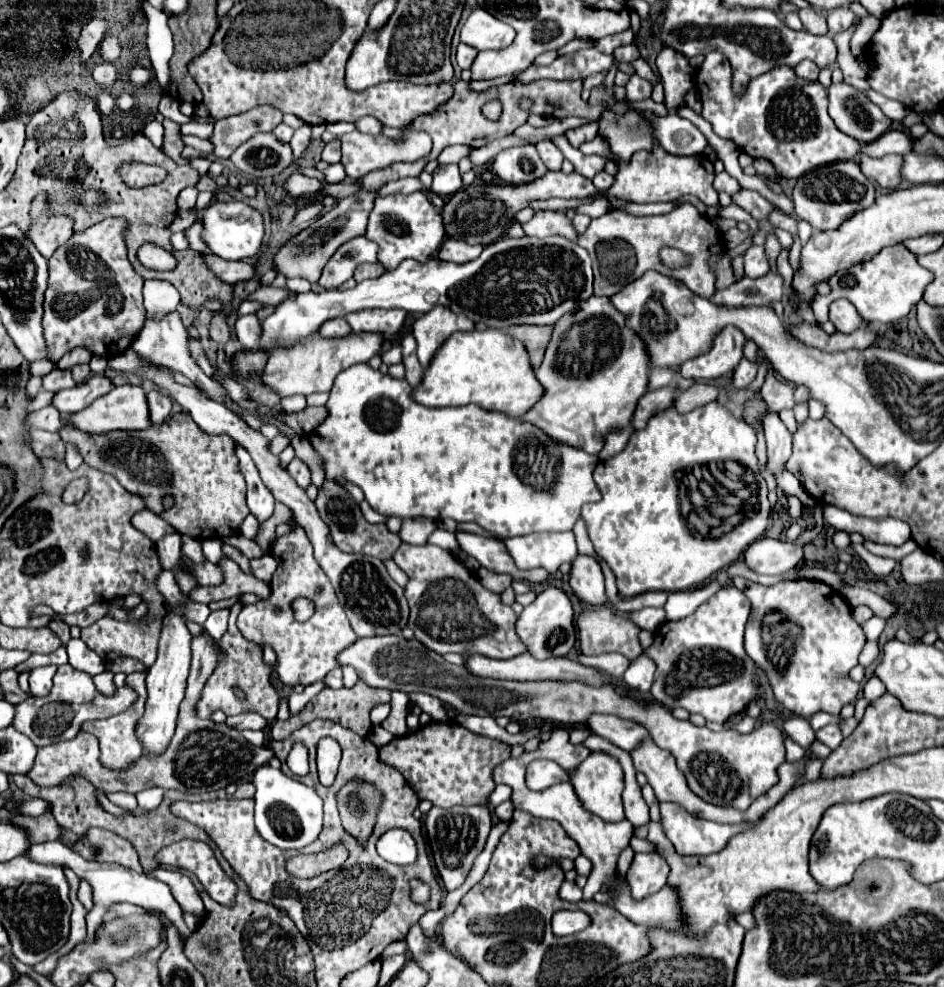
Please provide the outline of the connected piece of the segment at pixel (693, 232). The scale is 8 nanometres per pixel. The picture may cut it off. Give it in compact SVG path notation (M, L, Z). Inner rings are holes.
M682 203L678 209L674 209L668 215L652 215L652 217L632 217L624 211L610 209L602 217L592 219L586 233L578 237L578 245L584 247L592 259L594 295L604 295L604 297L616 295L624 285L636 281L646 271L658 271L666 277L678 279L700 297L712 297L716 291L714 289L716 279L706 259L726 249L722 233L692 203ZM666 245L688 253L692 257L690 265L682 269L666 267L658 257L660 249Z

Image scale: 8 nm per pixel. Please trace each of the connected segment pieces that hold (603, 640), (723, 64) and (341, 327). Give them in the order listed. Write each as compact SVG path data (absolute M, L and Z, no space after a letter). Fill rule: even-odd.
M608 605L584 611L578 617L578 639L584 655L610 651L622 655L642 655L638 633L640 627L636 623L614 615Z
M710 51L696 71L694 77L694 89L700 95L702 101L702 117L710 121L716 135L724 139L732 139L744 153L752 155L754 159L768 159L774 167L780 179L796 179L804 175L806 171L824 165L824 163L836 163L836 161L848 161L858 157L858 147L862 147L856 139L850 139L830 119L826 107L828 107L828 95L824 87L818 81L804 81L796 77L792 67L774 67L758 77L754 77L742 95L736 95L732 91L732 67L730 61L720 51Z
M338 317L338 319L330 319L326 321L322 327L320 327L320 335L326 337L326 339L336 339L336 337L348 337L352 331L350 331L350 325L346 323L344 317Z

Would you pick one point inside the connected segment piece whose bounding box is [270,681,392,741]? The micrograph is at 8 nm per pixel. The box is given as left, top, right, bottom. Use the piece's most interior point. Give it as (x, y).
(350, 707)

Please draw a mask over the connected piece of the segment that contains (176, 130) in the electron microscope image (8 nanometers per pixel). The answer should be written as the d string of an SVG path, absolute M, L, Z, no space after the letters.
M166 127L164 133L164 151L168 157L172 157L174 161L182 161L180 153L184 149L184 141L180 139L180 127Z

